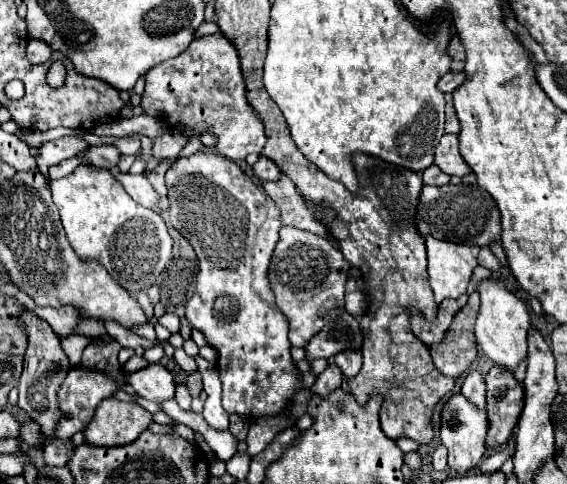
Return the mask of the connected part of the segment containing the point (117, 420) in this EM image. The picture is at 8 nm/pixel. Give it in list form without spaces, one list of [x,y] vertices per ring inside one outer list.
[[[106,398],[98,404],[92,422],[86,426],[86,442],[94,446],[126,446],[132,444],[148,426],[152,414],[136,402],[120,402]]]

